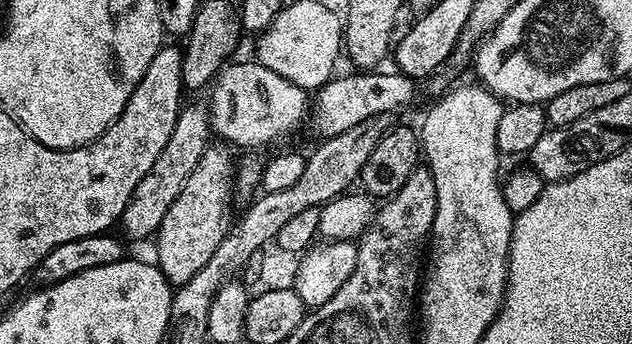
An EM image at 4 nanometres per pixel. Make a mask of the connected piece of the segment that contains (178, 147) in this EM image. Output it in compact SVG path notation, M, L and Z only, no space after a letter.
M200 99L194 105L183 106L165 148L154 161L150 173L138 181L138 186L134 189L126 209L119 217L118 223L119 226L122 225L121 232L125 238L144 239L151 238L155 234L170 205L174 203L178 194L182 193L187 178L197 168L202 153L210 145L209 137L212 137L211 112L208 110L207 102Z

